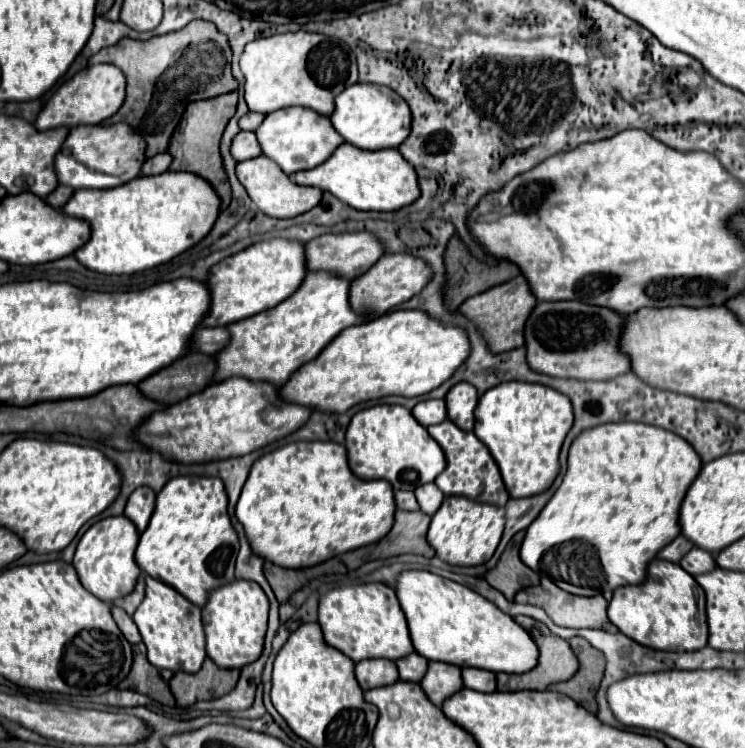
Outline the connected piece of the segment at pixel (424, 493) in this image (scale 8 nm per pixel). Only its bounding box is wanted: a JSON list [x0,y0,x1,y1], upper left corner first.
[415,482,443,516]

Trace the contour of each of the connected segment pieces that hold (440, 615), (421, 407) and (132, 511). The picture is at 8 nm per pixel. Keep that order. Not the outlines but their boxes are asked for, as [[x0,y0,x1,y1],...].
[[395,570,539,674],[411,400,447,428],[125,486,155,534]]

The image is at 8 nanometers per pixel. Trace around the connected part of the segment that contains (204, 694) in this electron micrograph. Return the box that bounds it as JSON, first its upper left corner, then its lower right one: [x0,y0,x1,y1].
[169,658,239,708]

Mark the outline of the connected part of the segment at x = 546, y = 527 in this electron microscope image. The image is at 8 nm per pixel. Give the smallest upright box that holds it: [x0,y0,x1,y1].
[521,422,701,596]

